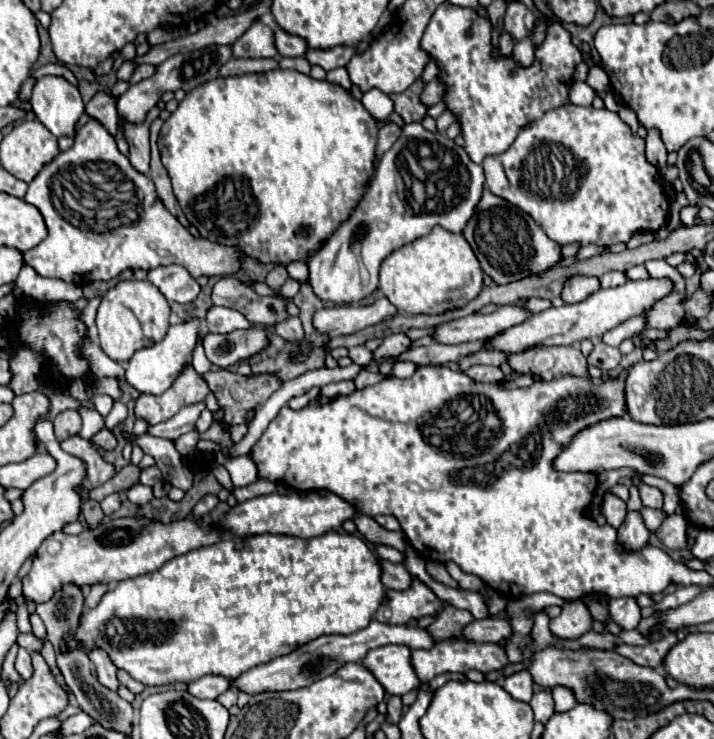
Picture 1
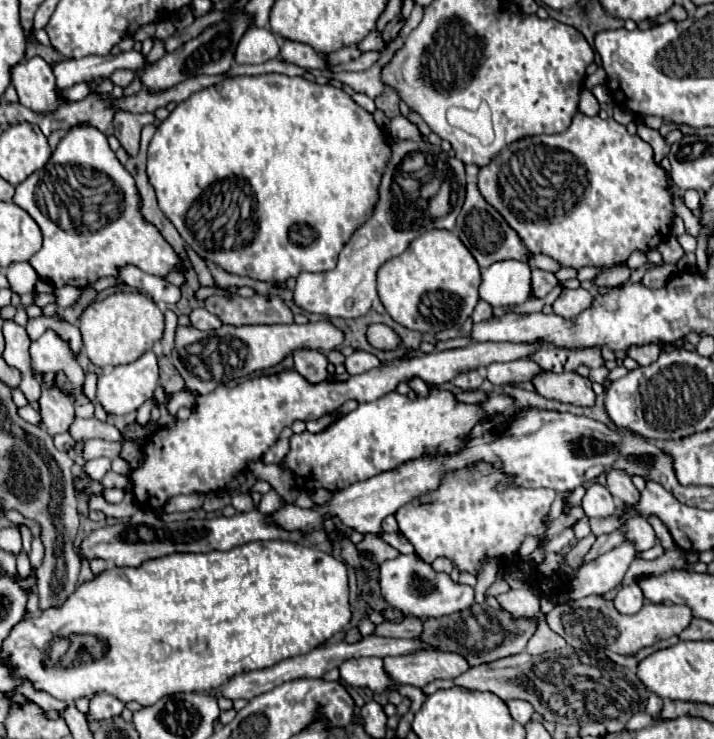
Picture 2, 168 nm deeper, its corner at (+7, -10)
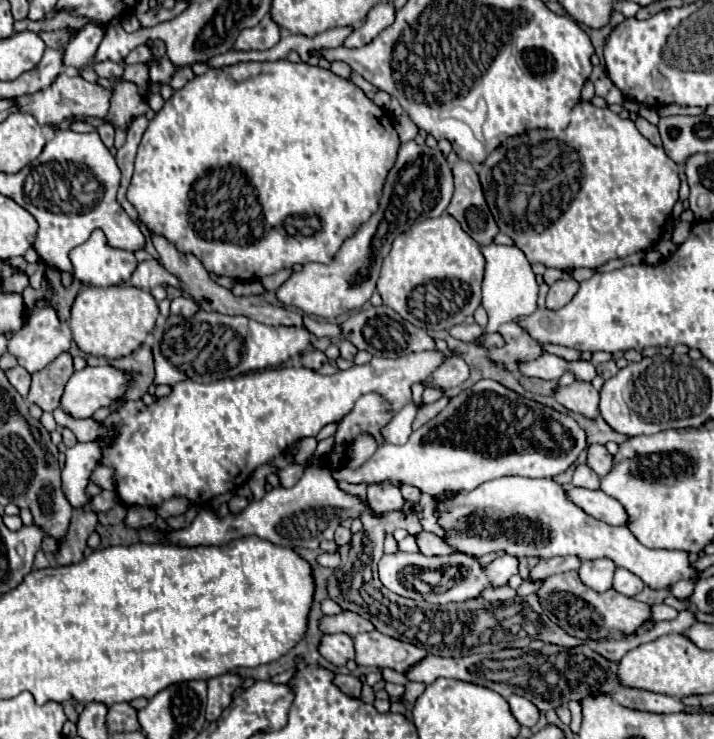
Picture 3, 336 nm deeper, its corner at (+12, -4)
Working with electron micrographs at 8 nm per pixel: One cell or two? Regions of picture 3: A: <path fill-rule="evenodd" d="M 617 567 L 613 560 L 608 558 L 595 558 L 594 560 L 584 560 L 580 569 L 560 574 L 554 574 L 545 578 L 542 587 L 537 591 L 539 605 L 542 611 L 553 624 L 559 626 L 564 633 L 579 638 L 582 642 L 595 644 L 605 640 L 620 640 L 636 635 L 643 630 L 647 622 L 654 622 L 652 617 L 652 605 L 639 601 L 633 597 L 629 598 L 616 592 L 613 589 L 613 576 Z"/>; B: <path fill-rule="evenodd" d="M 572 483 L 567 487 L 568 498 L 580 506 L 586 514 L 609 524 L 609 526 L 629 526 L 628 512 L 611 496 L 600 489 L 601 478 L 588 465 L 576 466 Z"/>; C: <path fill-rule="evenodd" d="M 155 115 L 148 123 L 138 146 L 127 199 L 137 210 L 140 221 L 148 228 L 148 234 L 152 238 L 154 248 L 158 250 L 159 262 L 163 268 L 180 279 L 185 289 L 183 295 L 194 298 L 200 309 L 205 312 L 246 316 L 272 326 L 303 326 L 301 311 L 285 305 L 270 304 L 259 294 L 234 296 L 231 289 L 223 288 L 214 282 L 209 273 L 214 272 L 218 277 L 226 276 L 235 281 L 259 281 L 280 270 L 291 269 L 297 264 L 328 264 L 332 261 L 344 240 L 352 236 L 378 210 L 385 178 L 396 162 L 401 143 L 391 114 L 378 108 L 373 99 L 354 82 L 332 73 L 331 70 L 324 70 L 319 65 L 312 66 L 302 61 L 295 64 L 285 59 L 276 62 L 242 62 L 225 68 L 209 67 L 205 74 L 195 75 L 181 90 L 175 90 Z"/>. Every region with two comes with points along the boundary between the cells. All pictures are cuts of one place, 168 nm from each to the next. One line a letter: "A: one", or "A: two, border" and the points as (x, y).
A: two, border (577, 571), (579, 579), (585, 585), (601, 592), (608, 588), (612, 589)
B: two, border (571, 485), (586, 488), (600, 490)
C: two, border (148, 229), (161, 233), (181, 251), (191, 253), (208, 273)

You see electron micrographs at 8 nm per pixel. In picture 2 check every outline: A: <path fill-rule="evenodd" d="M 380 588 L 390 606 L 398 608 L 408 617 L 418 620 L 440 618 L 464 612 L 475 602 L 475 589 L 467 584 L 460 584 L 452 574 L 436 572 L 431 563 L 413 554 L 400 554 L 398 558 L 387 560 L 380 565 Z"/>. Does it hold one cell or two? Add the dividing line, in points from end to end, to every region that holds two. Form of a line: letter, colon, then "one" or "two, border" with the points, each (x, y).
A: one

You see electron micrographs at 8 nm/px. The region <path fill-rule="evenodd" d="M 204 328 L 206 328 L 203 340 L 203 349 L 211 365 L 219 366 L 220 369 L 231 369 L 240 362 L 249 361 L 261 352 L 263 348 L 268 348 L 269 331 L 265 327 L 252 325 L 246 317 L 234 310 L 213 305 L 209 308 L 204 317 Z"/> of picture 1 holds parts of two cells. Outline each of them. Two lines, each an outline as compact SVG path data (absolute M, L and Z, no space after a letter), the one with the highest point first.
M213 305L204 317L204 328L212 334L230 334L234 330L250 330L253 325L246 317L234 310Z
M253 325L250 330L234 330L226 335L206 332L203 349L211 365L216 364L220 369L231 369L235 364L238 365L245 360L250 362L263 348L268 348L269 335L265 327L257 327L257 325Z

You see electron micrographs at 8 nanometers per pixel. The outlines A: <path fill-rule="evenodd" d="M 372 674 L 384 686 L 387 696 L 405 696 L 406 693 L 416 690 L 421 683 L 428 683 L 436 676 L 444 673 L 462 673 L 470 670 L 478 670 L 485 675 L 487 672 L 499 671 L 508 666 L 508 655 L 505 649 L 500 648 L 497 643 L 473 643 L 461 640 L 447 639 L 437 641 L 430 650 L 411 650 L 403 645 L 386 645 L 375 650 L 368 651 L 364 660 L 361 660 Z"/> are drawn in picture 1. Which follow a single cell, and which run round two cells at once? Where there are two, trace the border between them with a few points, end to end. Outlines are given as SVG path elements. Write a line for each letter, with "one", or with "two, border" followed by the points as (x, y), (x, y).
A: two, border (412, 650), (411, 666), (421, 682)

